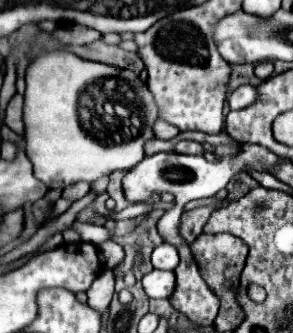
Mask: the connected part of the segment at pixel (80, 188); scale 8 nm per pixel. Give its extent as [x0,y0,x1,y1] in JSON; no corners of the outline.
[62,182,90,200]

